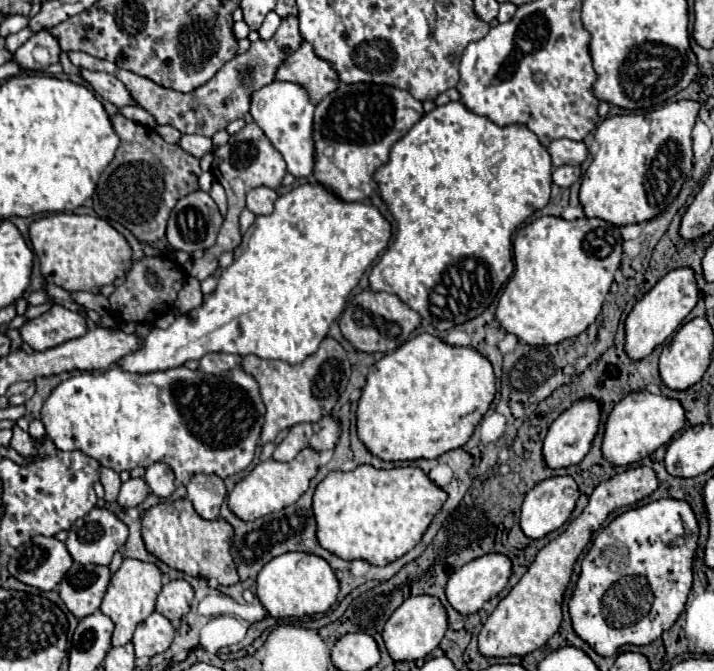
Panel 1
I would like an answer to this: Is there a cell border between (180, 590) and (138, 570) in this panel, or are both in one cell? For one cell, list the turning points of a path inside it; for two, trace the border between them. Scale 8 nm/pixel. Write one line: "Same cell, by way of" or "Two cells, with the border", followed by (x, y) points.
Two cells, with the border (156, 610), (157, 597), (159, 596), (161, 589), (163, 588), (165, 580)

